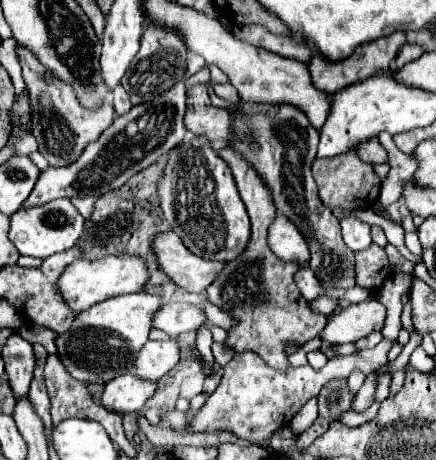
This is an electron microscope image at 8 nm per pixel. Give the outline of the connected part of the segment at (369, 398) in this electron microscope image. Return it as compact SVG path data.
M373 372L365 378L365 384L359 388L355 402L353 402L353 410L363 412L365 408L369 408L375 402L375 390L377 390L377 374Z

